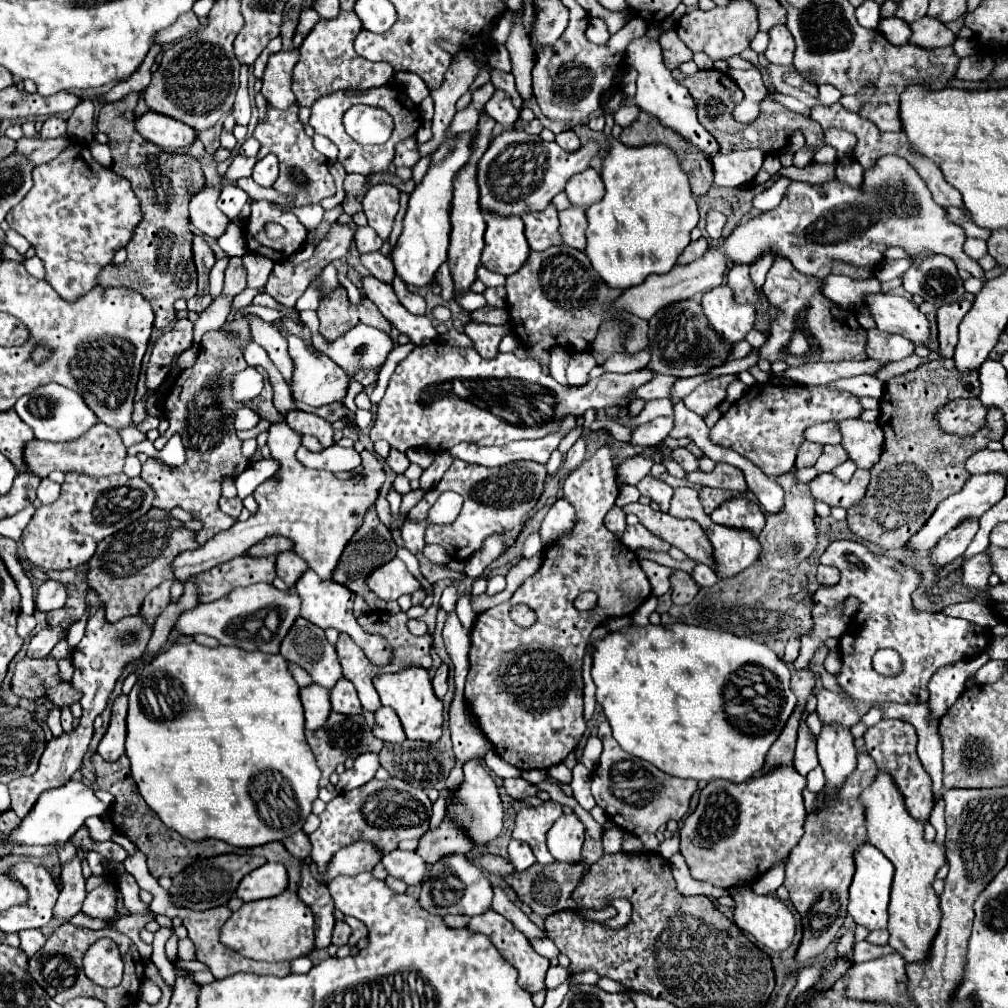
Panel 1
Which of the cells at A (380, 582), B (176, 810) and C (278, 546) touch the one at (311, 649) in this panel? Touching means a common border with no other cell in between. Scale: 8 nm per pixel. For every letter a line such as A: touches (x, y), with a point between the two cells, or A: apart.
A: apart
B: touches (283, 657)
C: apart

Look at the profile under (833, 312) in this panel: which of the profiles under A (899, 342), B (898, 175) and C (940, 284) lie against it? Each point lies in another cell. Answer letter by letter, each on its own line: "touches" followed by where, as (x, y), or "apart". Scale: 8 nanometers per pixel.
A: touches (865, 344)
B: touches (796, 269)
C: apart

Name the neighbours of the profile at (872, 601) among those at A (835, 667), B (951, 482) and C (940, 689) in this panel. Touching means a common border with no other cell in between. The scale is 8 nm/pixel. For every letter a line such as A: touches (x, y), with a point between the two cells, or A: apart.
A: touches (841, 661)
B: touches (862, 541)
C: touches (949, 664)

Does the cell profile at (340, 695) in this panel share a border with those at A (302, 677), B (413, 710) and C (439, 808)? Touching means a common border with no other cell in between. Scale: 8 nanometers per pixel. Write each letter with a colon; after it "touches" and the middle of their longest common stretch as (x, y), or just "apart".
A: apart
B: apart
C: apart

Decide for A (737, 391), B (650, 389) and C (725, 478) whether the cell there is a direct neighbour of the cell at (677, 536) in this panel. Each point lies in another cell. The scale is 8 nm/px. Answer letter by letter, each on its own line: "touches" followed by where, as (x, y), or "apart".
A: apart
B: apart
C: apart

